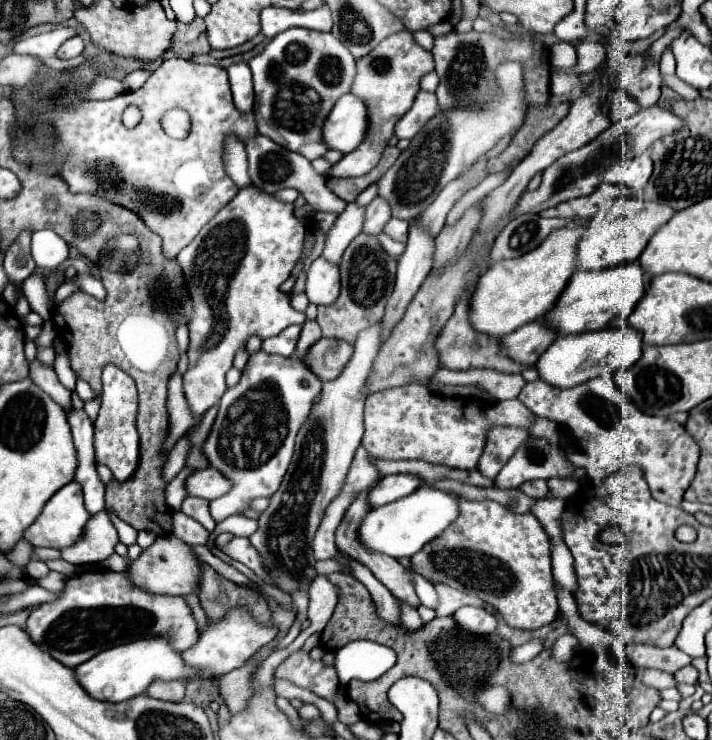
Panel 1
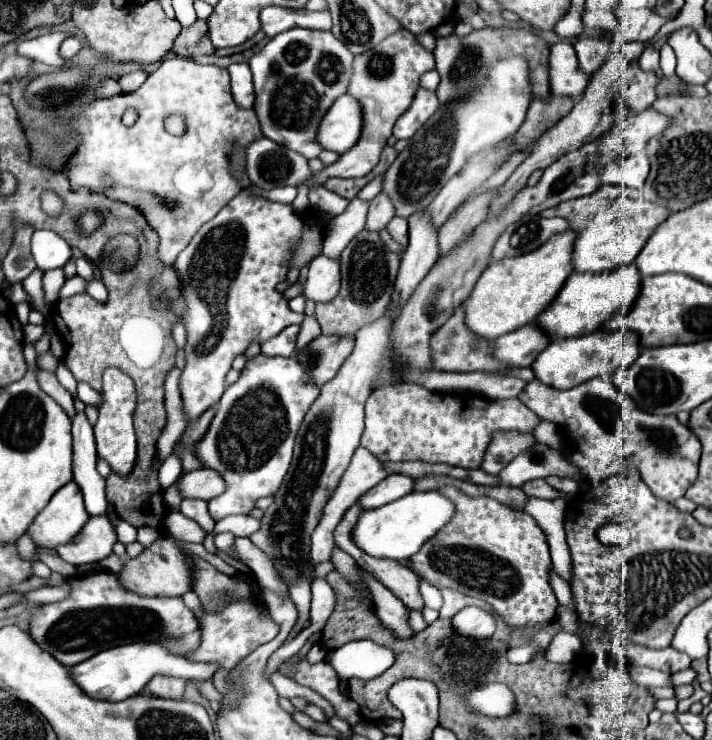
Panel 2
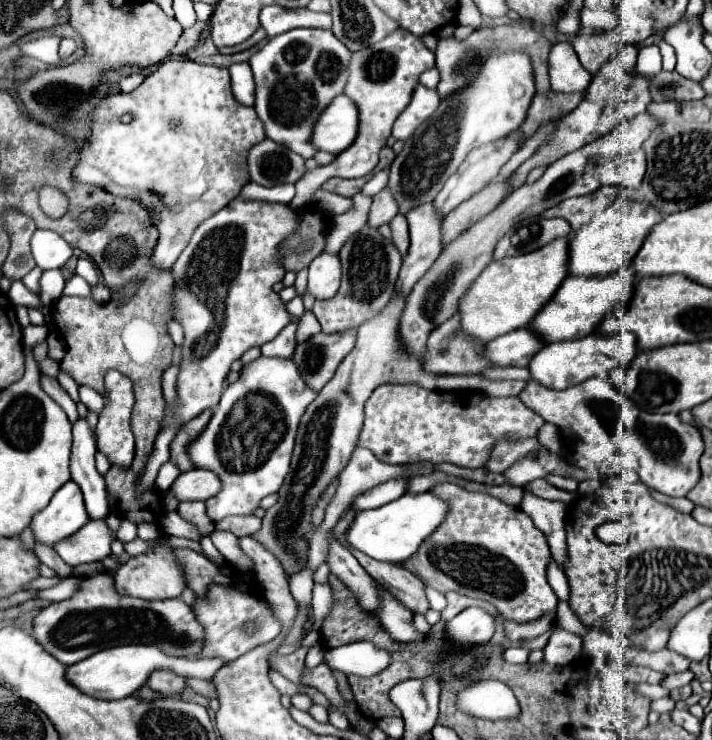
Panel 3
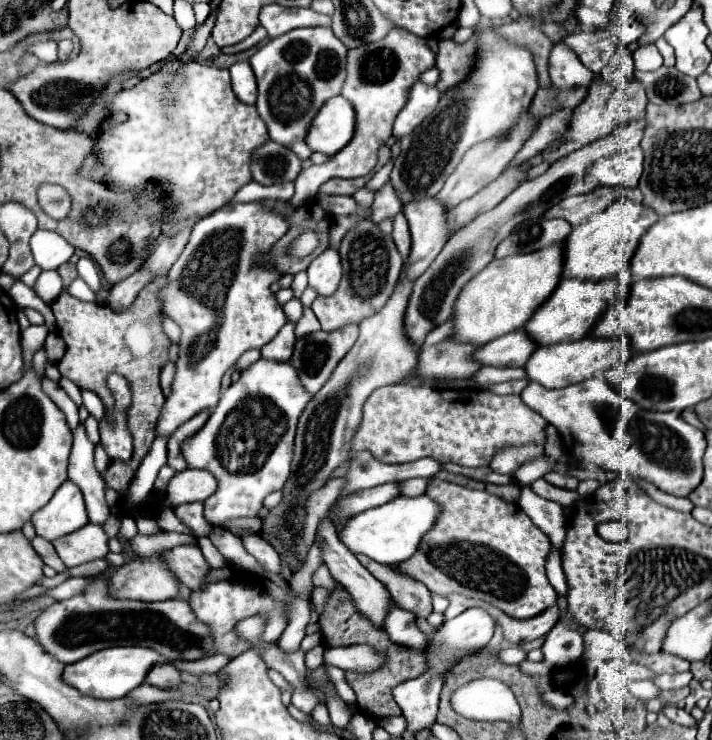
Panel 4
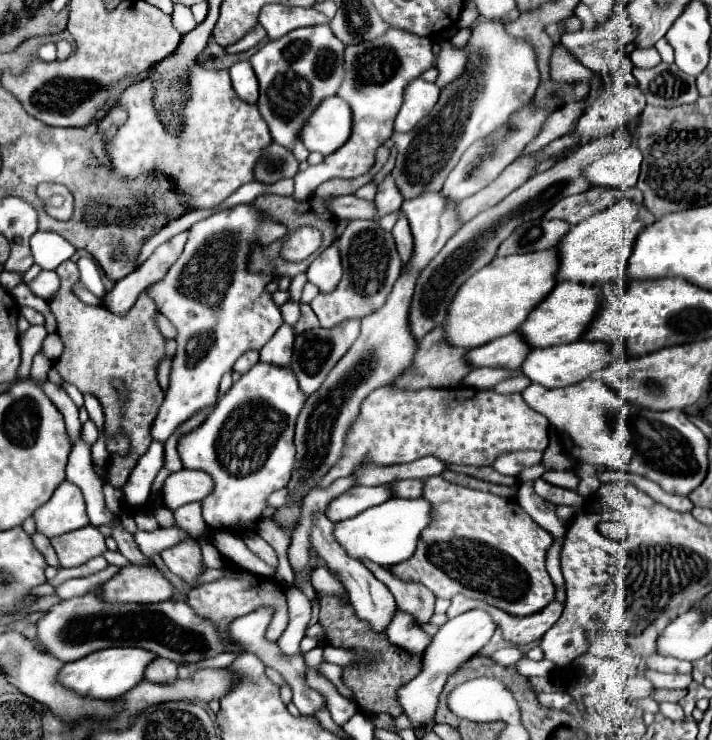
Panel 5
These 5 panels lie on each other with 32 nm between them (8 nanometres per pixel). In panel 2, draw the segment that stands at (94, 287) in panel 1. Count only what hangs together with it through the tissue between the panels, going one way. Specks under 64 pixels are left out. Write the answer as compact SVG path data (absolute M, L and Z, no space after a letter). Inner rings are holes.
M98 278L86 280L86 292L88 292L92 298L96 298L96 300L102 300L102 302L108 300L108 292L106 292L102 280L98 280Z

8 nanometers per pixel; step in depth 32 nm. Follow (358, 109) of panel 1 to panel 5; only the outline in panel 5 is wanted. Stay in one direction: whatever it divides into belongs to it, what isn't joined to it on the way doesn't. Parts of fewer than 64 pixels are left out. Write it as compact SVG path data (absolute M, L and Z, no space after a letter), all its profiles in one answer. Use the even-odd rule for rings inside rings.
M332 96L316 108L308 126L304 126L302 140L310 152L320 152L324 156L336 152L346 144L352 134L352 110L348 102L340 96Z

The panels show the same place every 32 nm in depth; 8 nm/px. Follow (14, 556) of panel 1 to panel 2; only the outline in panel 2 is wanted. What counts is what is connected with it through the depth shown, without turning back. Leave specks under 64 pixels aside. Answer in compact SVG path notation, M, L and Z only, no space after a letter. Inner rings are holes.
M24 533L17 541L17 549L22 558L23 556L35 556L36 545L28 534Z

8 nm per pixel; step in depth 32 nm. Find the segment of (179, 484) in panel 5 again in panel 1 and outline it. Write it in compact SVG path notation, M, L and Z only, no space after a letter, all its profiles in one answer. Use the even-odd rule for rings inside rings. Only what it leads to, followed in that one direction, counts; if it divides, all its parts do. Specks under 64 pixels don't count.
M206 468L206 470L196 470L188 480L186 480L186 490L190 496L200 496L206 500L216 500L218 496L224 496L232 488L232 482L218 472L216 468Z

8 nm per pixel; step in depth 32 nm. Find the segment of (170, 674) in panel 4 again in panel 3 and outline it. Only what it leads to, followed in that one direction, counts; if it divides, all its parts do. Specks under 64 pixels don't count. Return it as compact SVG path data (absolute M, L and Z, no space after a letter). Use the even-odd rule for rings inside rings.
M156 672L156 674L150 676L146 686L152 688L154 692L158 692L158 694L162 692L166 696L180 696L184 686L186 686L186 682L180 676L178 678L172 676L172 672Z

